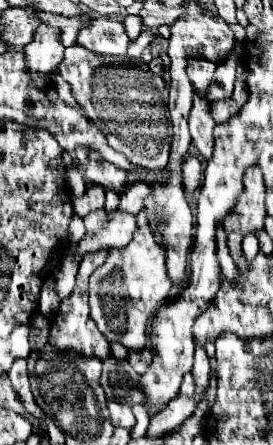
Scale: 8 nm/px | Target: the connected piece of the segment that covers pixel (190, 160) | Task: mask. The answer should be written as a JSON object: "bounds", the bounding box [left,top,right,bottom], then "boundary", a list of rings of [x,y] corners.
{"bounds":[183,157,201,191],"boundary":[[[187,157],[183,161],[183,189],[185,191],[195,191],[201,185],[201,161],[197,157]]]}

